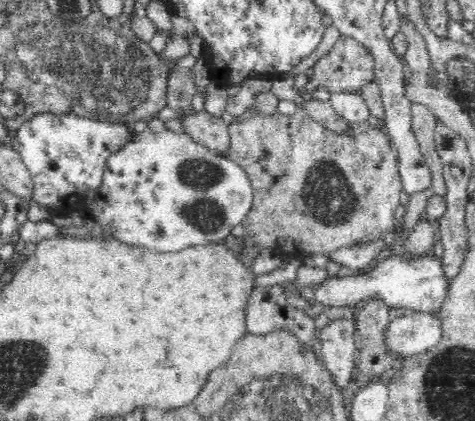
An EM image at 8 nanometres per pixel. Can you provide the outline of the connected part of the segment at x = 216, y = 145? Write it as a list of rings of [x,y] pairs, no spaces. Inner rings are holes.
[[[197,112],[185,117],[183,122],[184,131],[196,142],[212,149],[216,153],[227,150],[228,125],[220,116],[212,116],[209,112]]]

